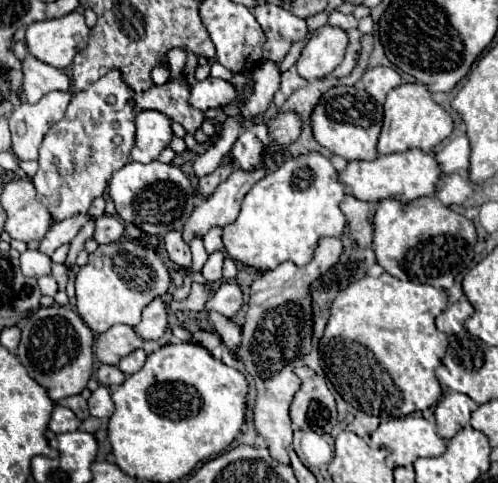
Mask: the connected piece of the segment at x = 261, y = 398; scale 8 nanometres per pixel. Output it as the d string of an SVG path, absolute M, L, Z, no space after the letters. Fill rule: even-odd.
M321 238L315 256L307 266L283 262L275 270L263 272L251 284L249 310L243 324L243 344L239 348L239 356L257 384L255 430L259 436L265 438L271 458L281 464L289 464L289 448L293 438L289 406L301 386L301 380L293 374L293 366L311 350L313 320L309 284L325 274L339 260L341 252L343 246L339 238Z

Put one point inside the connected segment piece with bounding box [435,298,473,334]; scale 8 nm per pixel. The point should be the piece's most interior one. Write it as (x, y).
(453, 317)

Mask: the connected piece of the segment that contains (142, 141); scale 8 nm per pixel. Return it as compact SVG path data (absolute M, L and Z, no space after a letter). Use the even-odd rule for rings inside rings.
M143 110L135 118L135 144L131 160L151 162L157 160L159 152L169 146L173 138L171 120L155 110Z

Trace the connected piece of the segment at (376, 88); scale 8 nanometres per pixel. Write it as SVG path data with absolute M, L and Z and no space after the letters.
M375 66L375 68L367 68L363 74L363 84L365 90L377 100L377 102L385 102L387 94L397 88L401 84L401 76L387 66Z

